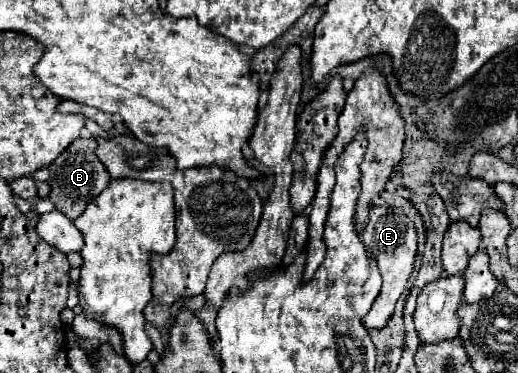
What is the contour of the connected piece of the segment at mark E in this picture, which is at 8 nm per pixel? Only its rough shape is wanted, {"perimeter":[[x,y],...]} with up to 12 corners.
{"perimeter":[[374,206],[362,232],[382,290],[362,326],[388,324],[414,270],[414,222]]}

